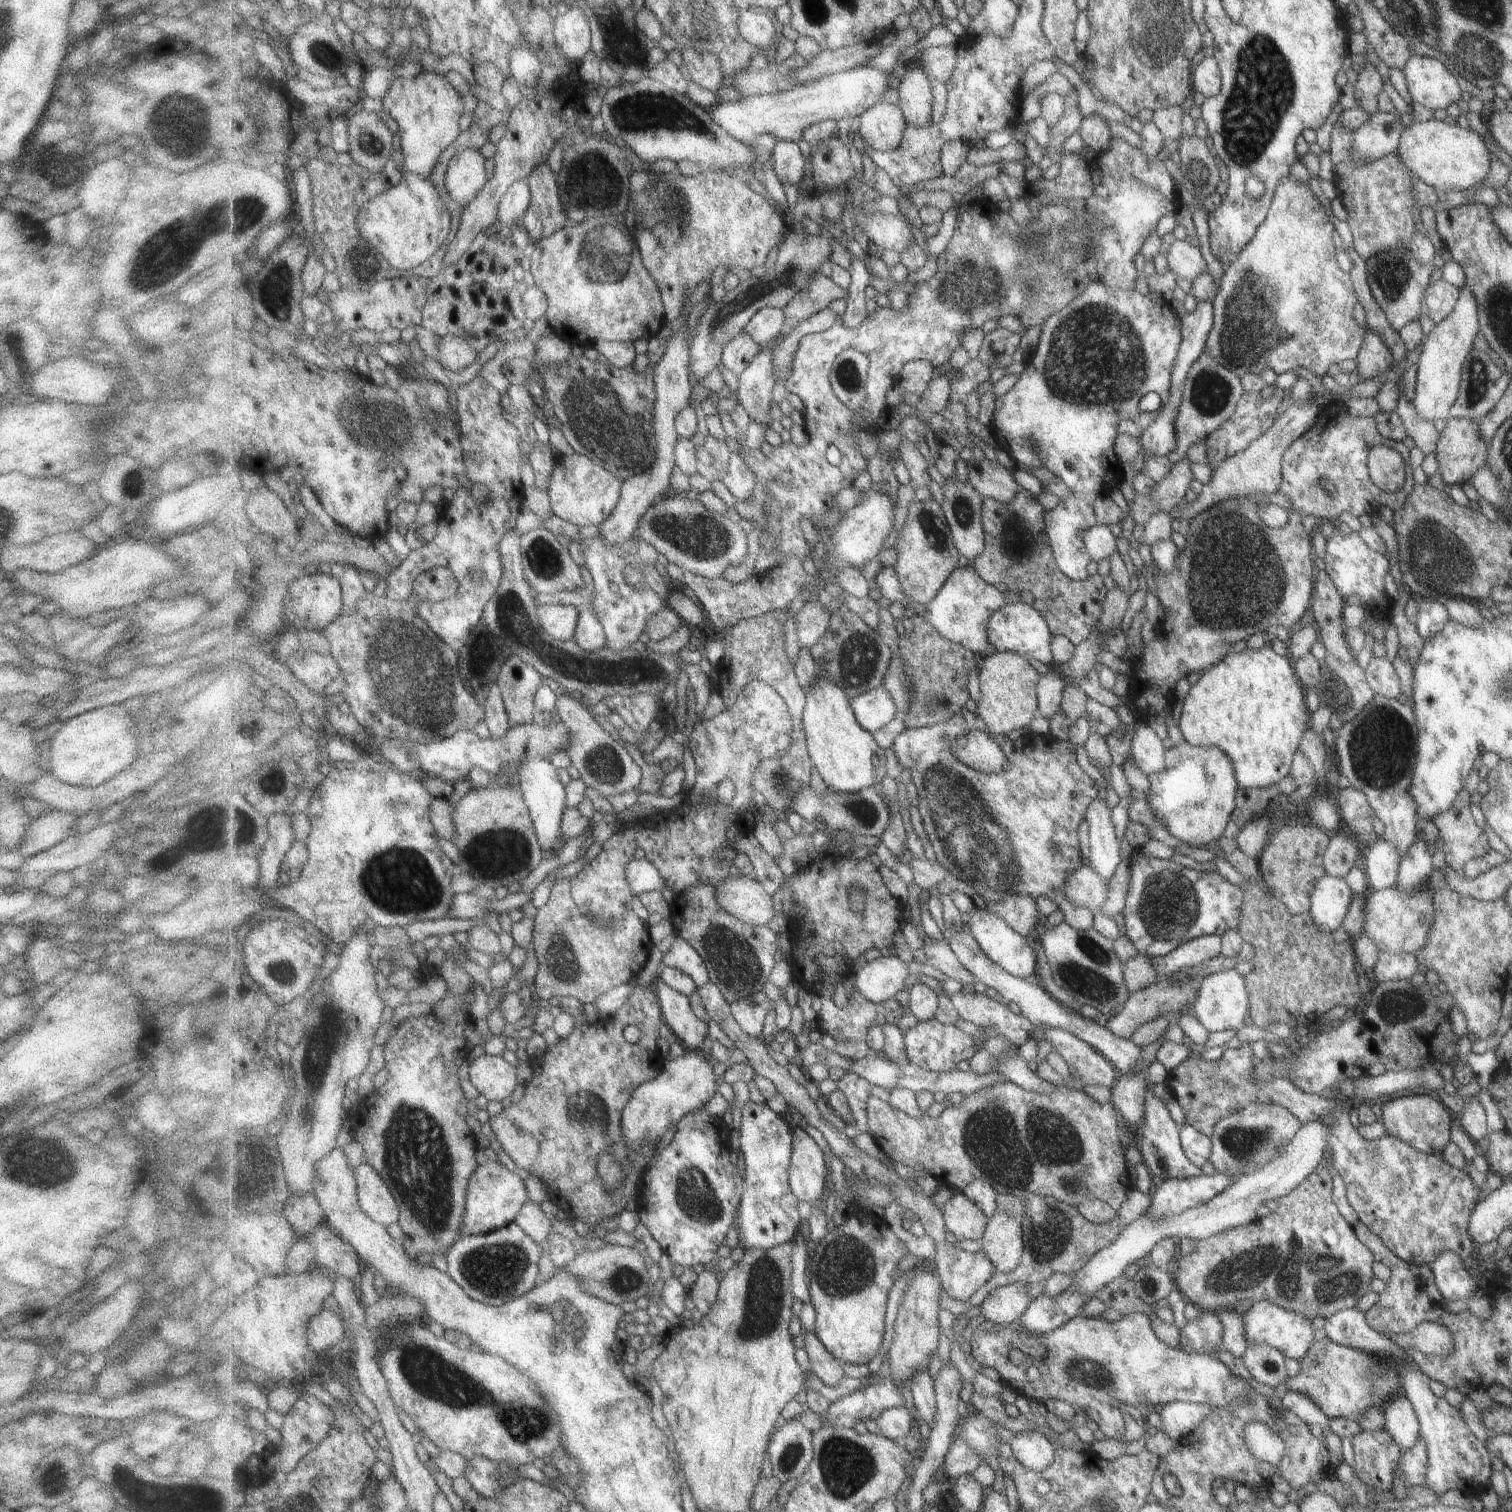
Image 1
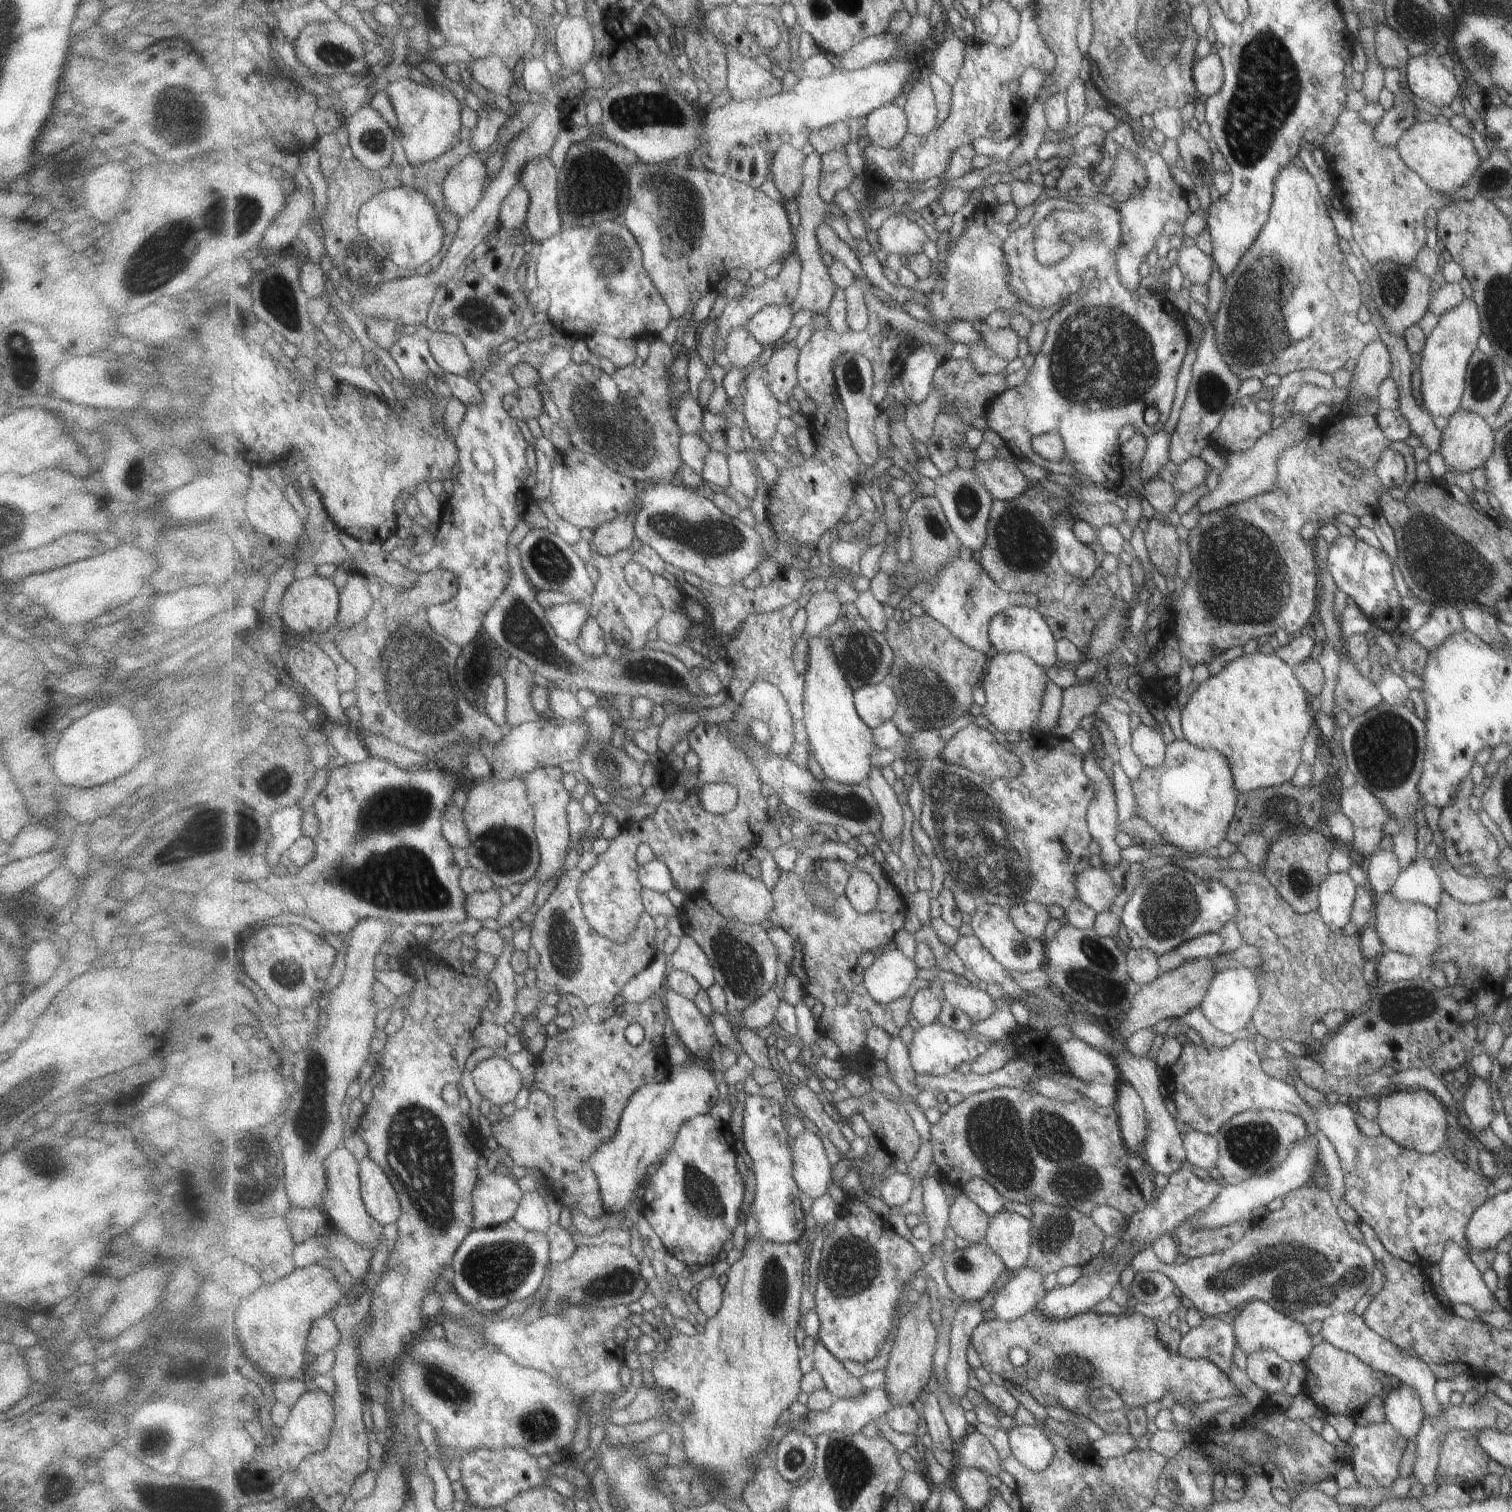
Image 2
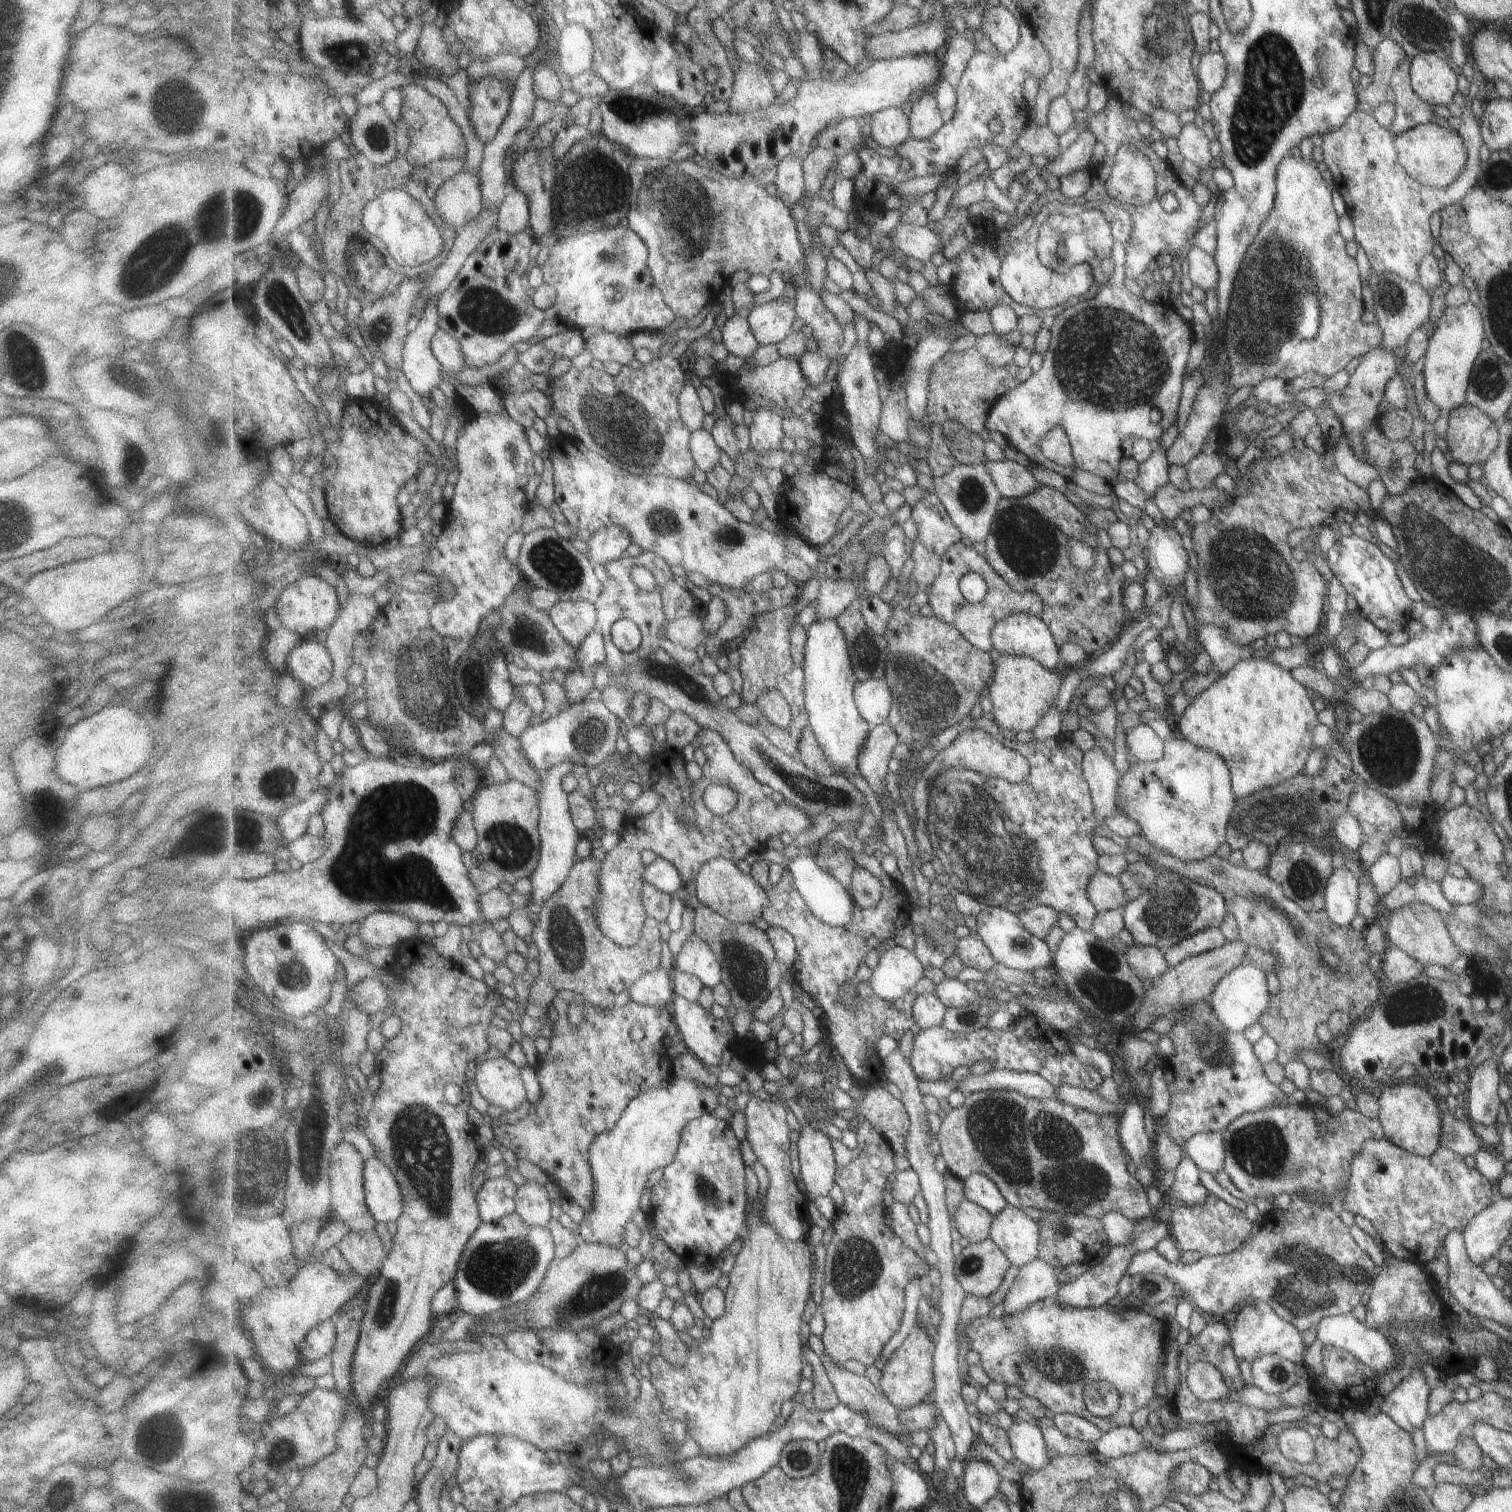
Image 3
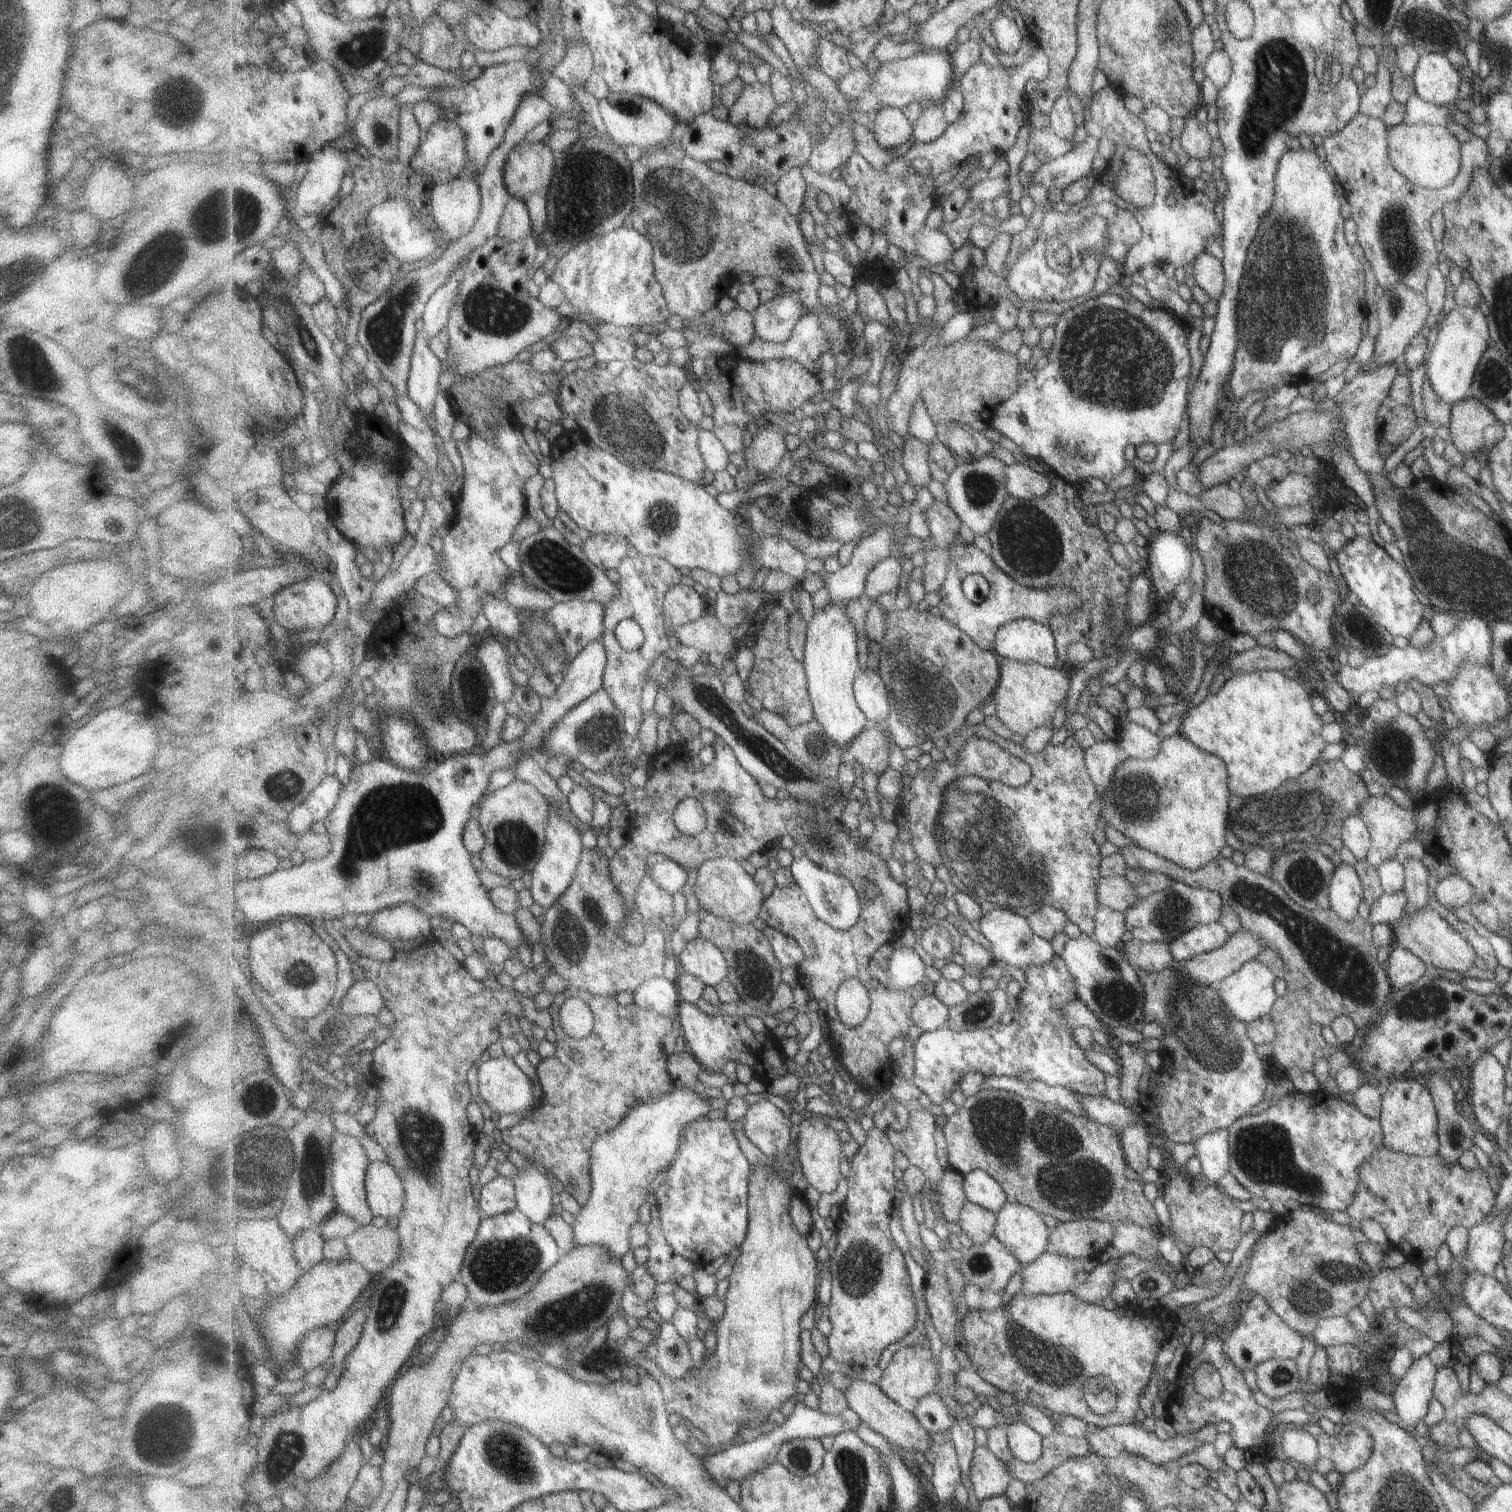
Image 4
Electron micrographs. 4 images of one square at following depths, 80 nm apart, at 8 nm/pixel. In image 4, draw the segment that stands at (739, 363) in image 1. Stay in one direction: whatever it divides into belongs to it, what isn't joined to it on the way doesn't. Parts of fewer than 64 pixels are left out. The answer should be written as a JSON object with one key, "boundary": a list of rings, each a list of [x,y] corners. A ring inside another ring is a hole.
{"boundary":[[[735,307],[724,318],[723,337],[737,352],[755,340],[756,330],[753,313]]]}

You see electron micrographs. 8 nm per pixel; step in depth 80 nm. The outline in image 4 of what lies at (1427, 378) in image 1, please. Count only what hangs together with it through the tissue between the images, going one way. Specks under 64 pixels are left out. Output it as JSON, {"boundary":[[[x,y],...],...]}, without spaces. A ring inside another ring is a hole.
{"boundary":[[[1459,306],[1452,308],[1443,316],[1439,329],[1433,330],[1429,339],[1428,351],[1423,358],[1423,366],[1419,373],[1427,380],[1431,392],[1437,400],[1453,406],[1455,402],[1466,399],[1467,390],[1473,380],[1473,372],[1481,354],[1487,349],[1487,324],[1480,309],[1475,306]]]}

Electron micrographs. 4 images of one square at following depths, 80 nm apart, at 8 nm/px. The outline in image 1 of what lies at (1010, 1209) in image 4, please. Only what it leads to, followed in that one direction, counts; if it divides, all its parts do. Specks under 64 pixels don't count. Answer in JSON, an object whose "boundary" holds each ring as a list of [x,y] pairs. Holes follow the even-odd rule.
{"boundary":[[[996,1212],[990,1217],[980,1248],[993,1261],[998,1273],[1014,1271],[1026,1252],[1026,1232],[1020,1217]]]}

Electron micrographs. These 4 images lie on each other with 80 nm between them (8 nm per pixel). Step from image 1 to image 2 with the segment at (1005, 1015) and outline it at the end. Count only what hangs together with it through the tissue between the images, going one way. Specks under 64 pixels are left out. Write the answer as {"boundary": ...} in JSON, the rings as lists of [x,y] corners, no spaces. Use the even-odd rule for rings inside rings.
{"boundary":[[[947,981],[941,984],[940,994],[949,1004],[964,1010],[969,1018],[977,1022],[984,1021],[997,1010],[991,996],[986,991],[980,990],[974,983],[961,986],[957,981]]]}

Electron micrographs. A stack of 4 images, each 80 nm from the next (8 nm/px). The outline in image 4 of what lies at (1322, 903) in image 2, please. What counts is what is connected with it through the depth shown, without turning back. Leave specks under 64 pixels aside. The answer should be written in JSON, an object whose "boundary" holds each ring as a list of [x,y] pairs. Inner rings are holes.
{"boundary":[[[1341,863],[1338,868],[1334,868],[1327,884],[1327,900],[1329,909],[1343,922],[1349,922],[1358,915],[1357,908],[1361,902],[1362,887],[1359,878],[1353,867]]]}

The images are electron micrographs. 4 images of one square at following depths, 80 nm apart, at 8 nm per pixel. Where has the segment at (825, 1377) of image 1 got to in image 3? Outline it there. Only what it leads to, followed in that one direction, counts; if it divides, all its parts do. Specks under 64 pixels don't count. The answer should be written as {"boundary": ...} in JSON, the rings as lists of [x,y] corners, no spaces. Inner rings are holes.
{"boundary":[[[823,1353],[820,1357],[823,1360],[825,1370],[827,1370],[827,1376],[829,1376],[829,1380],[831,1380],[831,1384],[835,1388],[837,1396],[839,1396],[840,1403],[847,1404],[851,1408],[857,1408],[861,1414],[865,1414],[867,1420],[869,1420],[869,1427],[881,1427],[892,1434],[893,1437],[897,1436],[897,1438],[901,1438],[901,1436],[907,1438],[912,1433],[901,1424],[901,1420],[899,1420],[900,1409],[893,1406],[879,1390],[879,1386],[871,1382],[867,1376],[859,1376],[849,1372],[849,1370],[843,1368],[843,1365],[837,1364],[829,1354]]]}

